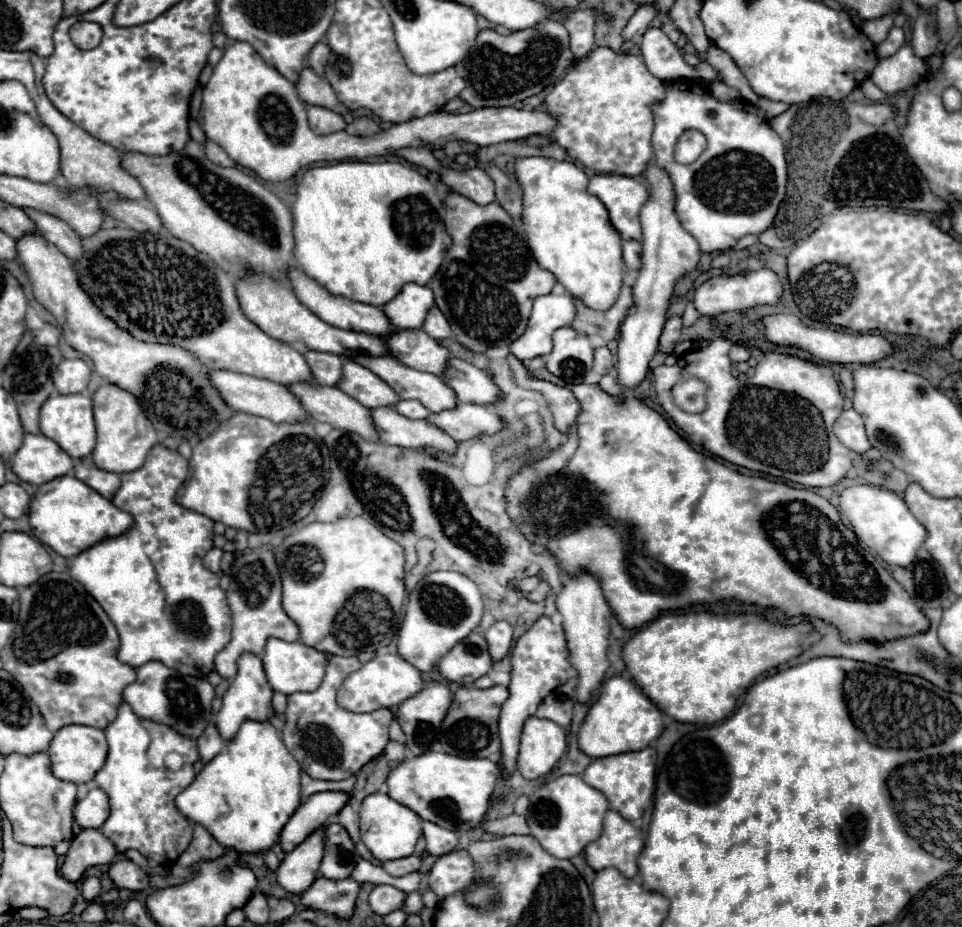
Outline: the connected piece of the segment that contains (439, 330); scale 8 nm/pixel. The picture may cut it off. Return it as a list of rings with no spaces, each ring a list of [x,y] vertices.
[[[433,306],[431,312],[427,314],[427,318],[423,322],[423,330],[435,340],[445,340],[451,336],[451,328],[449,328],[445,316],[437,310],[437,306]]]

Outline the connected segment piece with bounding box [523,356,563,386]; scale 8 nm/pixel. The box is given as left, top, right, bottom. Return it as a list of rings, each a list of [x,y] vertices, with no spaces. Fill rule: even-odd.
[[[535,356],[535,358],[531,358],[531,360],[525,360],[523,364],[525,364],[529,376],[533,376],[533,378],[541,378],[541,380],[549,380],[549,382],[553,382],[553,384],[561,384],[561,386],[563,386],[561,378],[549,374],[541,356]]]

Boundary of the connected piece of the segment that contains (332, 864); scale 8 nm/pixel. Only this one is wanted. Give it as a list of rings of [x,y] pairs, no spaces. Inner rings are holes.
[[[331,822],[325,828],[325,856],[319,872],[329,880],[345,880],[357,866],[359,856],[355,852],[355,844],[349,838],[347,830]]]

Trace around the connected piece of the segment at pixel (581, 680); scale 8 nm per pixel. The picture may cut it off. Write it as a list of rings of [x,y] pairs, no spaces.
[[[579,572],[577,576],[565,578],[565,584],[557,596],[557,610],[563,616],[569,660],[577,670],[577,702],[587,704],[597,692],[597,688],[601,686],[605,670],[609,668],[607,642],[609,642],[609,628],[613,616],[597,578],[593,578],[587,572]]]

